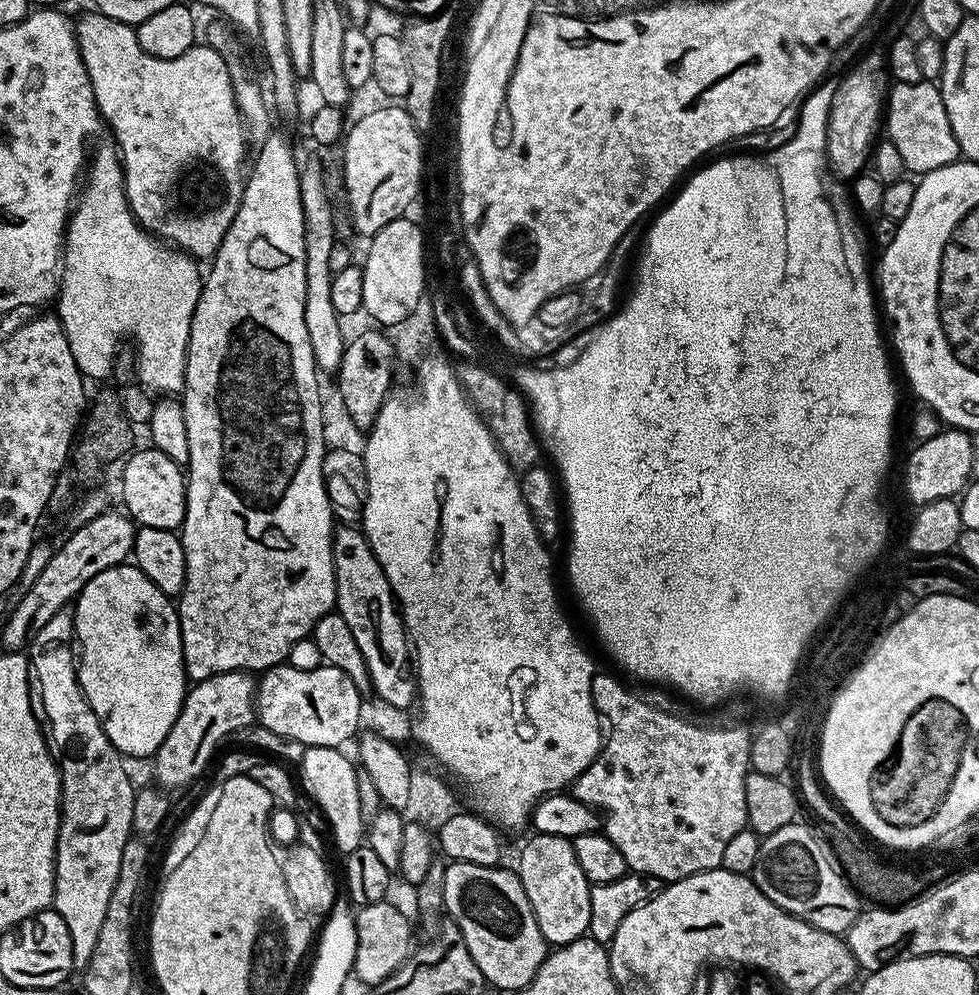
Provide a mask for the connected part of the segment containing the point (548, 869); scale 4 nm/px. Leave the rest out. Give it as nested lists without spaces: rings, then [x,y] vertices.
[[[540,832],[532,834],[520,852],[518,875],[522,890],[526,890],[526,898],[534,910],[538,930],[542,930],[549,945],[569,944],[587,933],[590,926],[590,885],[586,874],[582,874],[582,866],[578,866],[571,839]]]

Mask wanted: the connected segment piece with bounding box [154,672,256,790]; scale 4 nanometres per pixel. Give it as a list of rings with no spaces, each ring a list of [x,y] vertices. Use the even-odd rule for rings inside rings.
[[[220,672],[197,681],[186,693],[183,710],[154,757],[155,783],[165,790],[196,780],[212,760],[218,744],[231,732],[255,721],[255,679],[246,672]],[[193,688],[193,689],[192,689]]]

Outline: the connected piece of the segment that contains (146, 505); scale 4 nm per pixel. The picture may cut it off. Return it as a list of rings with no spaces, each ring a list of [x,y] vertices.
[[[145,446],[141,452],[133,451],[123,461],[122,467],[124,473],[120,476],[120,492],[128,505],[127,513],[135,523],[145,528],[179,529],[184,523],[188,501],[185,469],[151,446]]]

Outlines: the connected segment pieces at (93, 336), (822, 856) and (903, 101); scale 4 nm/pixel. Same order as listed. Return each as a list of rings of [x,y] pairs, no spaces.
[[[111,143],[104,144],[100,149],[95,149],[90,160],[90,167],[86,172],[86,179],[82,184],[82,191],[75,201],[74,207],[68,217],[68,231],[62,249],[62,271],[58,276],[58,315],[60,325],[64,327],[66,338],[70,342],[70,354],[74,354],[74,362],[78,366],[80,375],[89,381],[100,380],[112,372],[112,363],[116,360],[116,343],[129,332],[136,339],[136,352],[140,357],[136,360],[136,372],[140,380],[152,392],[156,394],[180,394],[184,390],[184,375],[186,374],[186,358],[188,357],[188,343],[190,342],[190,322],[194,318],[194,310],[198,306],[200,286],[202,283],[202,268],[187,252],[181,252],[175,247],[169,246],[165,241],[155,237],[143,226],[136,223],[134,214],[128,205],[126,190],[124,189],[124,168],[120,164],[119,151]]]
[[[800,823],[782,826],[782,830],[761,839],[758,862],[750,873],[752,881],[770,902],[818,930],[847,933],[848,927],[861,914],[861,897],[840,871],[825,841]]]
[[[933,81],[893,83],[886,96],[886,128],[887,124],[887,139],[902,154],[902,160],[909,173],[923,174],[930,170],[938,170],[961,159],[958,138],[954,138],[954,130],[950,126],[942,94]]]

